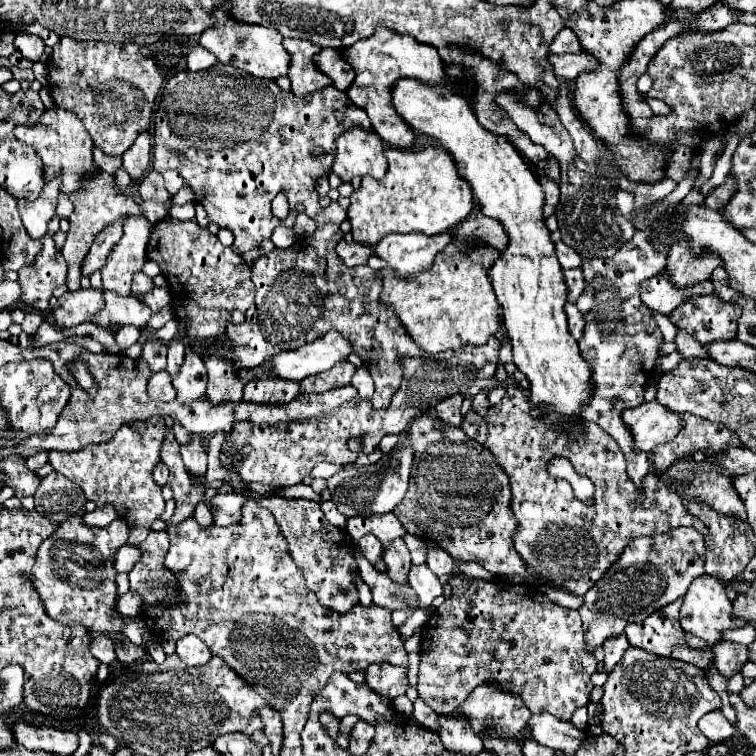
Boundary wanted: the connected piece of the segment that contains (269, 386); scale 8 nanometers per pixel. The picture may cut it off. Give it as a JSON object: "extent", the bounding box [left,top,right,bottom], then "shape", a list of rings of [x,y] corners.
{"extent":[244,377,298,403],"shape":[[[268,377],[260,381],[250,381],[244,385],[244,401],[256,401],[256,403],[290,403],[298,397],[298,383]]]}

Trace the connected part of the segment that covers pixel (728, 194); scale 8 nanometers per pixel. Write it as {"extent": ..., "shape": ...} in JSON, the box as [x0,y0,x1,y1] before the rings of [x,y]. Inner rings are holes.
{"extent":[704,173,736,211],"shape":[[[730,173],[728,181],[724,181],[720,187],[714,187],[704,197],[704,205],[710,207],[710,209],[714,209],[714,211],[720,211],[732,199],[732,193],[736,193],[736,177]]]}

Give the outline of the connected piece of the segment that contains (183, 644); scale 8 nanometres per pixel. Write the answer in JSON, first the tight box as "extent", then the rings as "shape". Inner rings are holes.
{"extent":[178,635,212,665],"shape":[[[186,635],[178,643],[178,655],[186,665],[206,665],[212,657],[210,649],[196,637],[196,635]]]}

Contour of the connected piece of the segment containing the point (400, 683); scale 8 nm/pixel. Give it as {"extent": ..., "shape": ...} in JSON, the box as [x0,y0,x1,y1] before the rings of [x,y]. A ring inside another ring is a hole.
{"extent":[366,664,408,699],"shape":[[[379,664],[370,665],[366,669],[366,681],[368,687],[380,695],[386,695],[390,699],[396,699],[398,695],[404,695],[408,689],[408,677],[403,674],[403,668],[380,667]]]}

